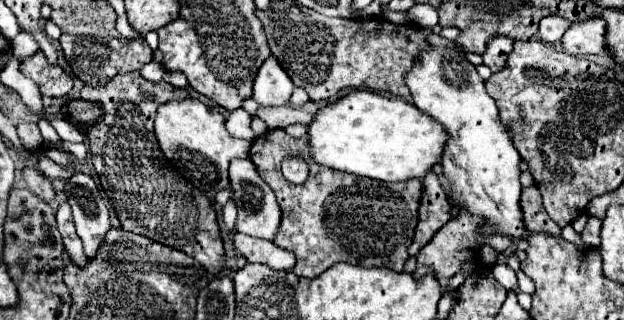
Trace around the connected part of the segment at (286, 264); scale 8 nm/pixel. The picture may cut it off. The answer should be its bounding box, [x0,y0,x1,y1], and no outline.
[233,234,295,270]

